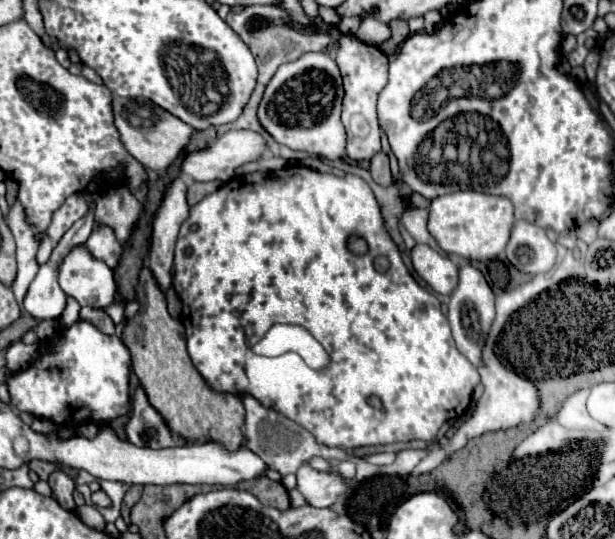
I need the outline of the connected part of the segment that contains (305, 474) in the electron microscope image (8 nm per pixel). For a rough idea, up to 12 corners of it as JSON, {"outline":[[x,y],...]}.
{"outline":[[351,460],[339,462],[339,476],[321,474],[309,464],[297,470],[307,504],[333,506],[355,478]]}

